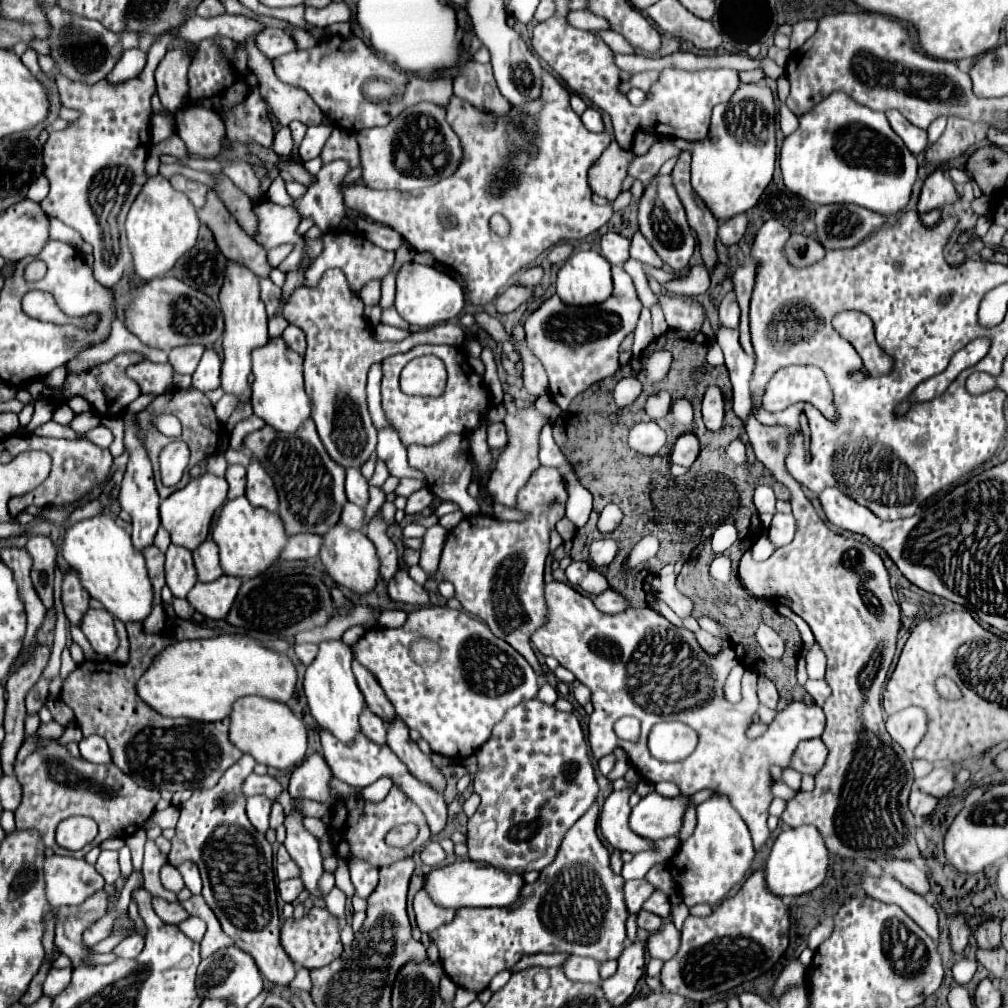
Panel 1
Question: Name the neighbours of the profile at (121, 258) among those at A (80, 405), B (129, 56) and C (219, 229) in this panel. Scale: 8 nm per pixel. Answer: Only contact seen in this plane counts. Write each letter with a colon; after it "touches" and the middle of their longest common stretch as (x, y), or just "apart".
A: apart
B: touches (129, 78)
C: apart

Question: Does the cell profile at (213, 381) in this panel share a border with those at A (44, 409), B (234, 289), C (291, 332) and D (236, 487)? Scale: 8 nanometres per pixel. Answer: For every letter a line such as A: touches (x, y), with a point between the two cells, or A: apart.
A: apart
B: touches (221, 367)
C: apart
D: apart

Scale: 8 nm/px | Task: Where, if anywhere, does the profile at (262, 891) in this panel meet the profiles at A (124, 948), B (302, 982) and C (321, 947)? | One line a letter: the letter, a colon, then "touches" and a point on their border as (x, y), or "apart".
A: apart
B: touches (293, 978)
C: touches (284, 947)

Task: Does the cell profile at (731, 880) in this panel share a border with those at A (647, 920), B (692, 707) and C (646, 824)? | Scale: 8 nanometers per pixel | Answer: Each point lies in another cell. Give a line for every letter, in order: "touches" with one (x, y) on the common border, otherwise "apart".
A: apart
B: touches (740, 816)
C: touches (706, 799)

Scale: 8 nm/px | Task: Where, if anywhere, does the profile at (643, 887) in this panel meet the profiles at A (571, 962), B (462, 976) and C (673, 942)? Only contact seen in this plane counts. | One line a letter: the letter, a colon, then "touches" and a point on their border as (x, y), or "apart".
A: apart
B: touches (624, 898)
C: apart

